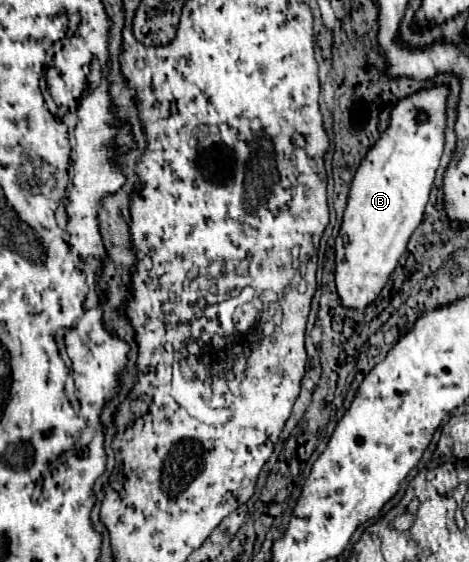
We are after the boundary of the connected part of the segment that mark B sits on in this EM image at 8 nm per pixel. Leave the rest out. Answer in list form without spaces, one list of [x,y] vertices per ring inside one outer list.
[[[433,84],[429,88],[421,88],[405,98],[401,98],[391,108],[389,126],[381,132],[379,140],[369,148],[365,158],[361,160],[355,178],[351,182],[347,208],[343,214],[343,224],[335,244],[335,284],[339,298],[349,308],[365,308],[373,302],[383,286],[389,280],[389,274],[395,270],[399,258],[403,256],[407,242],[415,228],[421,224],[425,206],[429,202],[429,194],[433,188],[435,170],[439,168],[439,160],[445,148],[445,120],[447,120],[447,98],[449,98],[449,84]]]

